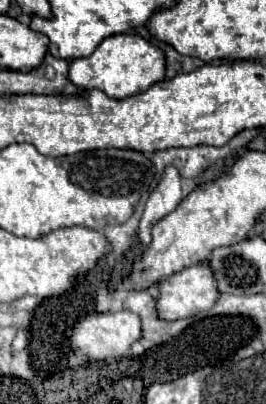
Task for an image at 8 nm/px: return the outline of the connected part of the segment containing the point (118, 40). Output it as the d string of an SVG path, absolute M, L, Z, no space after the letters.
M119 33L101 41L101 45L93 51L93 55L83 59L73 59L69 65L69 81L79 89L101 89L109 97L125 99L137 93L143 93L153 83L165 77L165 53L143 39L141 35Z

